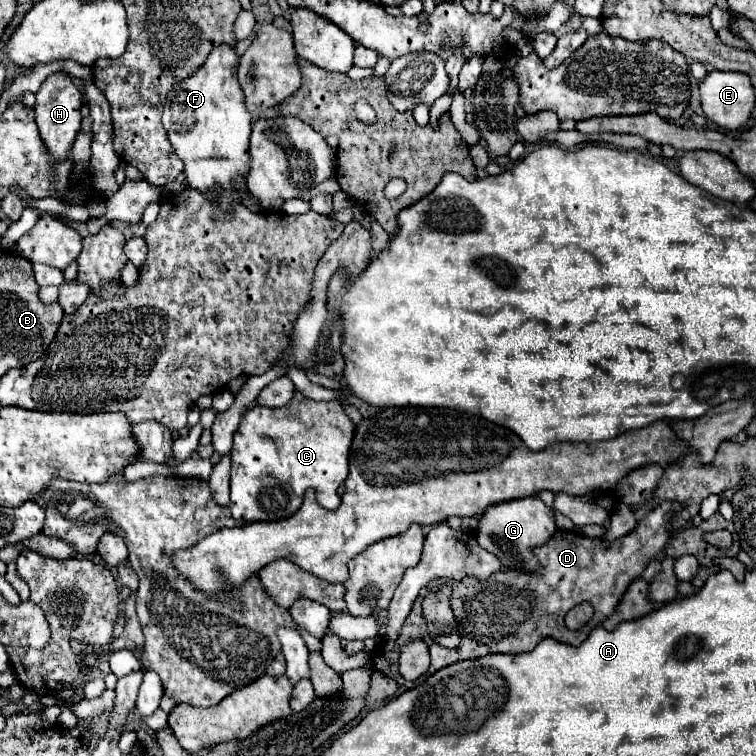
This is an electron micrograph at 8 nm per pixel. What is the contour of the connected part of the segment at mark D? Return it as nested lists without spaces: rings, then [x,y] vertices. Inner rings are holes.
[[[664,501],[660,503],[656,509],[652,509],[636,527],[632,533],[628,533],[622,539],[616,539],[614,543],[604,543],[600,539],[590,539],[590,537],[582,537],[578,531],[556,531],[556,535],[550,537],[548,543],[538,545],[532,549],[532,553],[536,555],[540,569],[536,573],[520,573],[520,571],[498,571],[494,573],[494,577],[490,577],[486,583],[480,583],[476,579],[462,579],[456,581],[452,587],[452,609],[454,609],[454,617],[456,621],[464,627],[462,631],[462,641],[456,649],[446,649],[438,643],[430,643],[430,655],[432,655],[432,665],[434,669],[430,669],[430,673],[452,665],[456,661],[464,661],[464,659],[478,659],[490,653],[522,653],[522,651],[530,651],[534,649],[542,639],[552,637],[560,643],[568,643],[572,647],[578,647],[590,633],[590,629],[598,627],[608,615],[612,615],[614,607],[618,605],[618,599],[622,597],[622,591],[626,591],[626,587],[632,583],[632,579],[636,579],[644,565],[654,559],[666,545],[666,541],[670,539],[670,521],[672,517],[680,511],[678,503],[672,501]],[[580,603],[590,603],[594,607],[594,615],[592,619],[578,631],[570,631],[564,625],[564,615],[580,605]]]

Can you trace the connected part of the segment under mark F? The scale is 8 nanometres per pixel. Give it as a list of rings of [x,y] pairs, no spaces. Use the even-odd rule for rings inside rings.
[[[216,47],[194,77],[184,79],[174,91],[170,91],[162,113],[162,125],[174,153],[184,163],[188,185],[204,195],[216,191],[214,201],[222,211],[234,211],[234,205],[242,203],[242,195],[250,197],[246,177],[250,171],[248,139],[252,117],[244,105],[244,95],[234,75],[238,59],[240,57],[232,47]]]

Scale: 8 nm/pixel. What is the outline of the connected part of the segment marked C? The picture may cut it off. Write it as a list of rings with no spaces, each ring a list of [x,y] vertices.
[[[300,391],[280,409],[252,407],[242,415],[232,447],[230,509],[238,525],[278,521],[294,515],[306,489],[316,491],[316,501],[328,511],[340,505],[338,485],[348,475],[348,451],[354,423],[338,401],[312,401]]]

